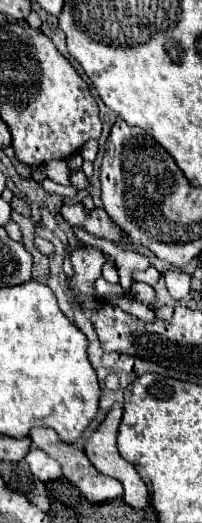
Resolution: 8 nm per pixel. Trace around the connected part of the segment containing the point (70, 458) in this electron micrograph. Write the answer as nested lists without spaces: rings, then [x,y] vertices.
[[[35,427],[35,429],[29,433],[29,437],[31,437],[31,441],[35,443],[35,447],[39,447],[39,449],[45,451],[49,457],[53,457],[55,461],[61,463],[63,475],[85,495],[85,499],[87,499],[89,503],[109,503],[109,501],[113,501],[113,499],[117,499],[117,497],[123,495],[123,485],[121,485],[117,479],[101,475],[101,473],[89,463],[85,451],[81,451],[81,449],[77,449],[77,447],[73,447],[73,445],[63,443],[63,441],[59,439],[59,435],[57,435],[53,429],[43,429],[43,427],[37,429],[37,427]]]

